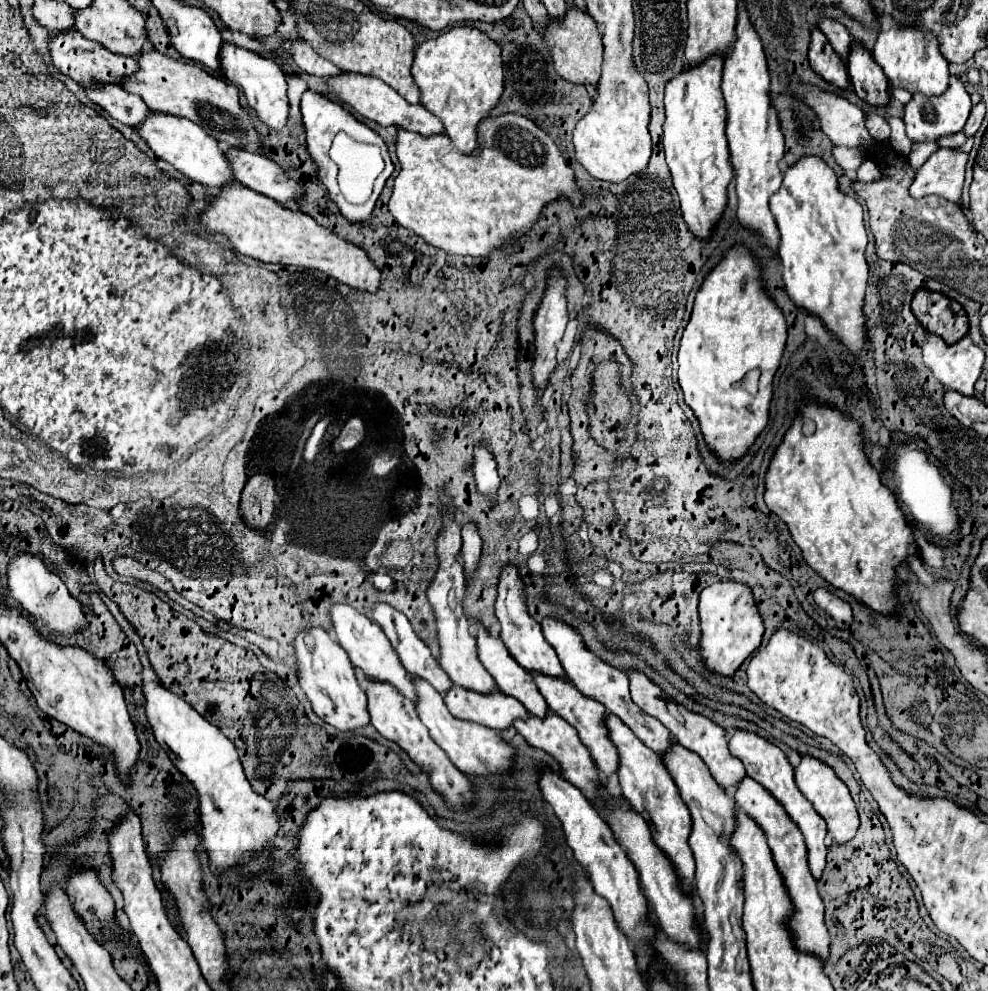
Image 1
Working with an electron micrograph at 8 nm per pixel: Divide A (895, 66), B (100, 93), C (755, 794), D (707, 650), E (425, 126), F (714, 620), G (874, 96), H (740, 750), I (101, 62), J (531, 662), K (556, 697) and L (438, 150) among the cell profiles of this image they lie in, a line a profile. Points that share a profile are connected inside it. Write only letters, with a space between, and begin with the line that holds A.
A
B
C
D F
E
G
H
I
J
K
L

